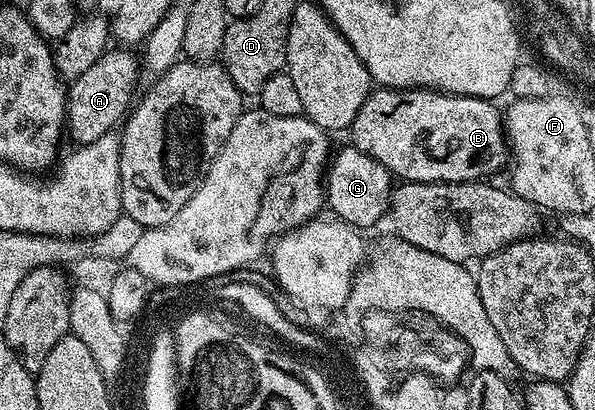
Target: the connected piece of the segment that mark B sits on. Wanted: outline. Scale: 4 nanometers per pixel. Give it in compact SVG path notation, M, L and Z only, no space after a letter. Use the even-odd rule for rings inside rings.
M377 88L359 108L351 127L352 145L379 160L394 179L401 182L475 182L488 179L496 170L506 169L507 139L502 111L488 98L445 94L442 90L390 90Z

